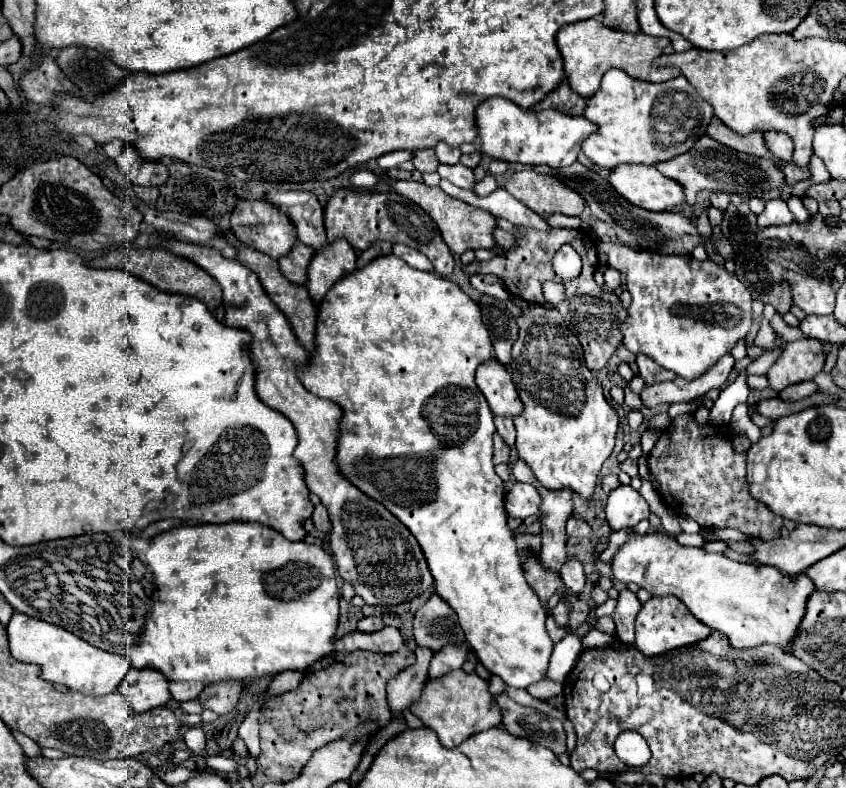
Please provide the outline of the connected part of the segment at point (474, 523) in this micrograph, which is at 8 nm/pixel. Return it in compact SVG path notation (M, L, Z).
M394 254L388 256L378 256L370 264L366 264L360 270L354 270L346 276L342 276L330 292L324 296L324 300L318 306L318 324L316 324L316 340L314 340L314 352L308 356L308 366L300 368L300 382L308 392L312 392L318 398L326 398L330 402L336 402L342 410L340 418L340 438L336 440L336 466L340 474L356 486L360 492L370 496L372 500L380 502L384 508L388 508L418 540L430 574L434 578L434 588L440 598L444 598L454 612L458 614L458 622L466 634L466 642L472 646L476 652L478 660L496 676L500 676L506 684L516 686L516 688L528 688L534 682L540 682L546 672L546 664L552 652L552 640L546 634L544 622L546 622L546 610L538 596L532 592L532 588L526 584L524 572L522 572L522 562L520 554L512 536L512 530L506 524L506 512L502 508L504 502L504 482L496 476L494 464L492 464L492 434L496 432L494 422L492 422L492 410L482 396L478 388L474 388L474 372L476 368L492 358L492 342L488 330L484 330L482 316L478 304L466 296L456 284L444 278L436 278L432 272L420 272L410 268L404 260L400 260Z

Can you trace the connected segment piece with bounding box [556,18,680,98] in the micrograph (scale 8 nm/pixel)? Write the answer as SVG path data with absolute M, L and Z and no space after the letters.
M588 18L588 20L562 26L556 34L556 46L564 60L566 78L572 84L572 90L584 98L596 92L596 88L600 86L600 78L610 68L624 70L628 76L646 82L666 82L676 78L680 74L678 68L656 68L652 64L652 60L660 56L668 44L670 44L668 40L644 36L644 32L630 34L630 32L606 28L598 18Z

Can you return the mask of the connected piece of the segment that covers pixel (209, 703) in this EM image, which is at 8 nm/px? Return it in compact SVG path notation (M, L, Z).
M222 680L216 684L206 684L204 692L200 694L200 702L204 708L216 712L216 714L228 714L234 710L234 706L240 700L240 694L244 690L244 682L240 680Z

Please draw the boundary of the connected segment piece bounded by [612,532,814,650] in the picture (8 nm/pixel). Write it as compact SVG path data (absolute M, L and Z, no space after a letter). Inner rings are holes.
M630 532L628 540L616 550L612 558L612 574L618 582L636 584L638 588L648 590L652 596L676 596L686 604L686 608L706 626L728 636L734 648L752 648L756 644L772 644L788 650L790 640L796 634L796 628L804 616L804 604L814 592L814 582L806 574L788 576L772 566L756 566L734 562L724 554L710 554L704 548L686 548L676 542L674 536L666 532L648 532L636 534Z

